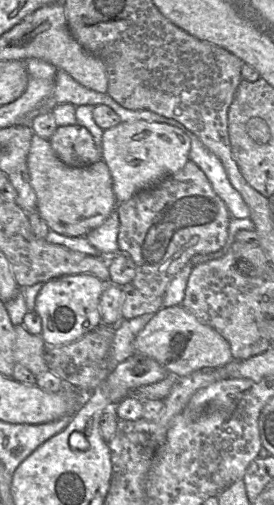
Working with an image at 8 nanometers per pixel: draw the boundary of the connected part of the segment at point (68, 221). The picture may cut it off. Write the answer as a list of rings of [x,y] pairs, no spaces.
[[[34,134],[27,166],[37,197],[37,210],[54,232],[70,237],[86,236],[101,226],[117,208],[112,177],[103,160],[82,168],[70,167],[58,158],[49,140]]]

